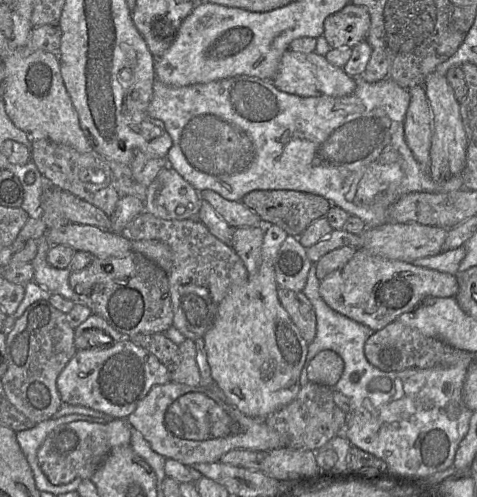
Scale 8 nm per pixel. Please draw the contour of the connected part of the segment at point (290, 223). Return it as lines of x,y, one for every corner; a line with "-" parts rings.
255,190
246,194
242,203
260,216
262,224
274,224
282,228
288,235
297,238
311,223
326,217
333,206
320,195
294,190

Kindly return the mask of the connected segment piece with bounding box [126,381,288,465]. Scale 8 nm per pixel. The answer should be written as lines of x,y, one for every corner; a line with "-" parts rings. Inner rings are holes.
170,381
166,384
155,385
151,388
148,394
138,403
136,409
126,418
127,422
136,428
148,441
151,448
158,454
164,456
166,459
174,459
181,462
184,465
192,465
194,463
211,463
219,461
220,457
234,449
246,449
246,450
273,450
276,448
284,448
288,446
288,436
283,436
275,429
268,426
264,419
254,419
243,414
233,405
229,404
225,399
221,398
215,393
211,387
203,386
188,386
180,384
174,381

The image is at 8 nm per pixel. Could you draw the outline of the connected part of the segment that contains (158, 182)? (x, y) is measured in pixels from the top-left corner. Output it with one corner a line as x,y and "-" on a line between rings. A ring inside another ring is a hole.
170,167
159,171
153,182
146,187
146,196
144,211
164,220
196,218
201,208
200,193

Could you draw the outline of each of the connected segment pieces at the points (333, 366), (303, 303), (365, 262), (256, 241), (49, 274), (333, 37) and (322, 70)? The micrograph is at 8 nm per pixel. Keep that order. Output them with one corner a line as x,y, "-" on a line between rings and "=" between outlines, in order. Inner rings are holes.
323,350
312,359
306,375
309,382
335,387
343,370
343,359
332,350
=
278,287
277,294
280,303
289,314
304,340
307,344
312,343
317,332
317,320
313,304
303,292
295,292
=
358,249
346,265
321,281
319,294
335,312
378,331
421,302
432,298
455,297
458,289
456,275
386,259
=
264,226
236,228
233,233
232,249
243,261
248,273
255,274
261,263
=
46,234
37,239
37,254
31,262
34,268
34,281
51,294
59,294
66,299
78,302
78,297
69,284
71,269
68,267
58,269
47,261
47,253
51,247
=
350,2
325,19
323,36
331,49
352,49
366,40
370,25
367,8
=
291,49
283,54
272,83
280,91
301,97
344,97
351,95
356,88
356,79
347,75
342,68
329,63
324,56
315,51
302,53

